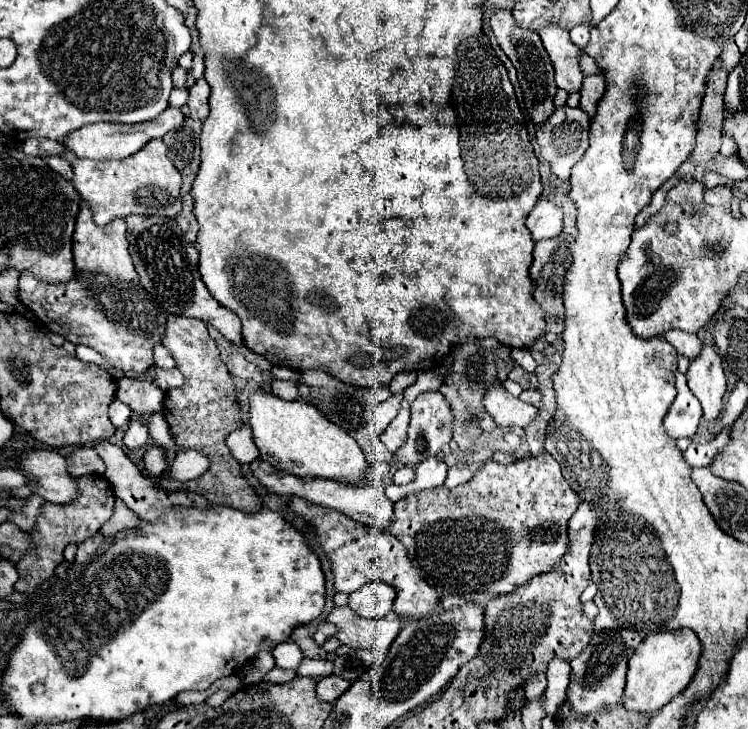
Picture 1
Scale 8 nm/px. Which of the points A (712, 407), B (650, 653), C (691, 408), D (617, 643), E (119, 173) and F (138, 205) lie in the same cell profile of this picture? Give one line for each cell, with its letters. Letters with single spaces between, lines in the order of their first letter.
A
B
C
D
E F

